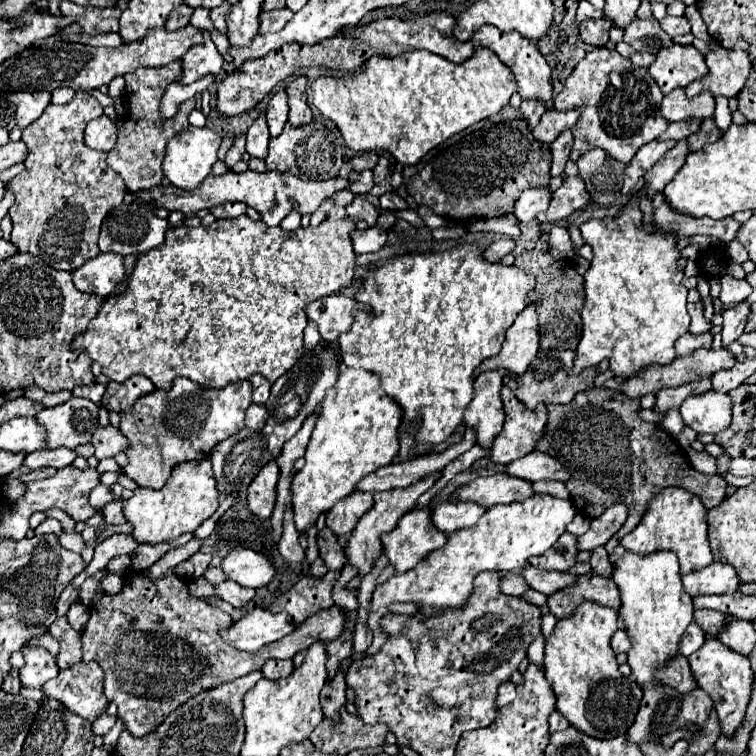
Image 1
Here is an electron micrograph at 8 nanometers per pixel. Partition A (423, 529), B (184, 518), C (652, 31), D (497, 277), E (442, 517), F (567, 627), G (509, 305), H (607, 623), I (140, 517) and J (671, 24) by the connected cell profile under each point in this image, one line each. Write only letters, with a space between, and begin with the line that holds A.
A
B I
C
D G
E
F H
J

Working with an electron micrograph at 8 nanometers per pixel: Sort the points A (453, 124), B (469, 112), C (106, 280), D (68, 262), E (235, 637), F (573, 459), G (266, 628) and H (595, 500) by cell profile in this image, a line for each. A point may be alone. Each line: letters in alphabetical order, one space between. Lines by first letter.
A B
C
D
E G
F H

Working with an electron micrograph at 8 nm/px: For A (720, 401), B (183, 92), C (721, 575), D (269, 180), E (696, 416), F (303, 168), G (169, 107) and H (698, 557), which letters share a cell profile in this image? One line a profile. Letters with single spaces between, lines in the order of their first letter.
A E
B G
C
D
F
H

